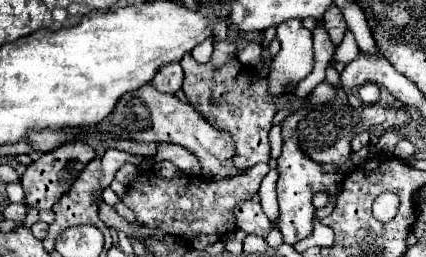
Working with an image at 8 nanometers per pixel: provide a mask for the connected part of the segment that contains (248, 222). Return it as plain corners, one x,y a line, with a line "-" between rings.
252,200
240,202
234,210
234,218
236,218
236,226
242,228
246,234
256,234
256,236
266,238
268,232
272,230
270,220
262,212
262,206

